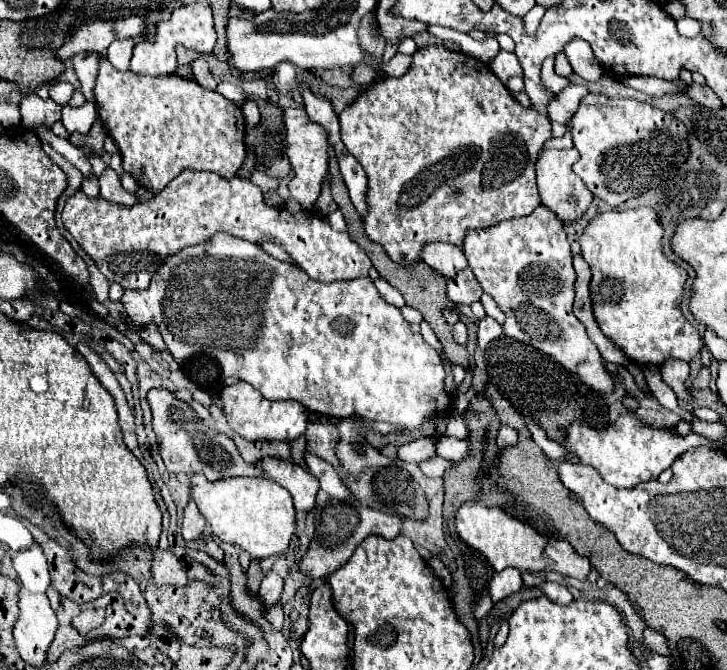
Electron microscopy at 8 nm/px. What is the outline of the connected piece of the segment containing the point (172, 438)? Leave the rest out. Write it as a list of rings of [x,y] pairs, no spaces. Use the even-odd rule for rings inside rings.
[[[150,389],[146,399],[152,409],[152,429],[156,433],[158,451],[170,473],[186,473],[186,475],[202,473],[208,481],[216,481],[224,477],[240,477],[240,475],[250,475],[250,477],[264,475],[258,465],[252,467],[244,463],[242,455],[238,453],[234,441],[228,439],[228,435],[216,433],[214,429],[204,425],[202,419],[198,419],[198,415],[194,413],[194,409],[188,403],[176,399],[170,391]]]

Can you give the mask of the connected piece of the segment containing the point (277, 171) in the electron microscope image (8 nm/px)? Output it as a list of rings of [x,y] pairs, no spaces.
[[[258,99],[262,113],[262,129],[246,133],[246,143],[256,147],[256,169],[270,177],[286,177],[290,173],[290,161],[286,155],[286,129],[284,109],[268,101]]]

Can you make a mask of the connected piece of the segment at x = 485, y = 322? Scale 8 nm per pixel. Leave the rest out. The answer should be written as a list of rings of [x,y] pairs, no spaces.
[[[486,317],[480,321],[480,329],[478,329],[478,345],[480,347],[488,347],[488,343],[498,339],[500,335],[502,335],[502,327],[492,317]]]

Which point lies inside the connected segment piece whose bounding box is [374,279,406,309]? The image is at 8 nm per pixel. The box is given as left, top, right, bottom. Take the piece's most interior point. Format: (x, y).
(389, 294)

